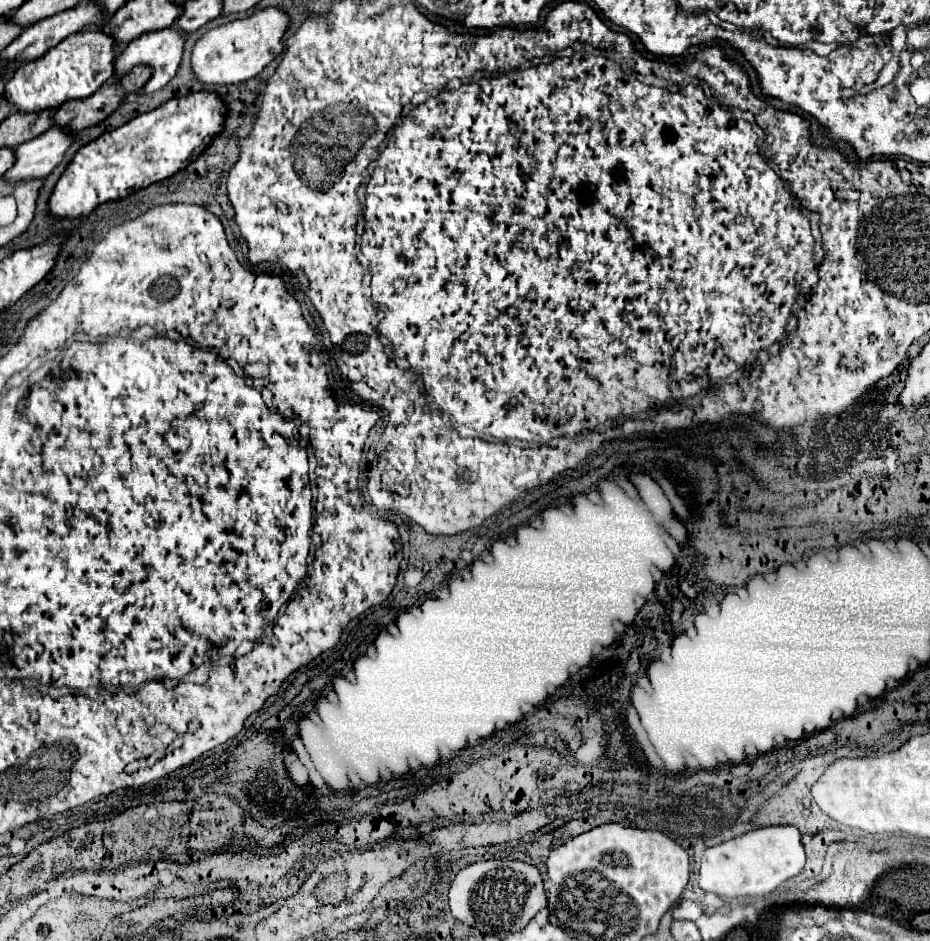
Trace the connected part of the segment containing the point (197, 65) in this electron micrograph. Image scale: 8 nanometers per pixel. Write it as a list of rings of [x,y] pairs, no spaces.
[[[266,7],[250,17],[210,29],[200,41],[196,41],[192,51],[192,69],[196,73],[196,79],[206,85],[230,85],[256,77],[272,59],[282,53],[282,37],[288,27],[288,13],[284,13],[280,7]]]

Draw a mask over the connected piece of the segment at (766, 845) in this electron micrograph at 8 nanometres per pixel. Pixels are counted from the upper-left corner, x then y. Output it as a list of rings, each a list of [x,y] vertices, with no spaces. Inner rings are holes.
[[[768,825],[738,835],[720,845],[708,847],[700,861],[700,887],[720,897],[764,897],[780,883],[792,879],[804,869],[806,855],[800,841],[800,831],[792,825]]]

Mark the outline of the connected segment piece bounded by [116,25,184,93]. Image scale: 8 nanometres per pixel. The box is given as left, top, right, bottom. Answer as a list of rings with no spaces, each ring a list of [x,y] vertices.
[[[176,25],[144,33],[138,39],[130,41],[130,45],[118,55],[118,59],[116,59],[116,79],[126,75],[134,65],[150,65],[154,69],[154,73],[152,73],[150,81],[144,85],[142,91],[144,93],[154,93],[154,91],[162,89],[176,75],[176,71],[180,67],[180,61],[182,61],[182,51],[184,51],[184,35]]]

